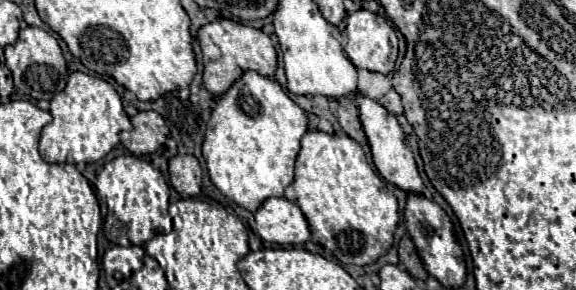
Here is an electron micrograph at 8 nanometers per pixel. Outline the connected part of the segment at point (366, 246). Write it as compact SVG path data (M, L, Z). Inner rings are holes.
M307 132L303 136L301 152L295 164L295 180L285 190L285 198L301 208L301 212L309 222L313 238L321 246L331 250L333 256L343 264L357 264L357 266L373 264L393 246L393 236L399 222L397 198L385 186L381 176L371 168L363 148L345 134L329 136L325 132Z

